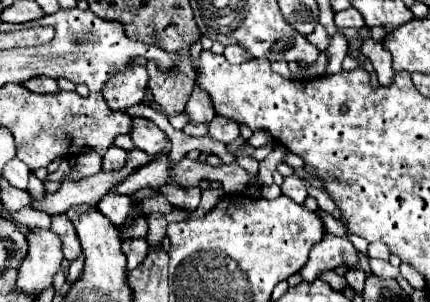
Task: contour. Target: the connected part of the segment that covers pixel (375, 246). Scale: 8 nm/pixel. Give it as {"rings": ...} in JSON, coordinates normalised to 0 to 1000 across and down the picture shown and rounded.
{"rings":[[[863,801],[853,821],[853,848],[858,854],[886,854],[886,861],[905,861],[909,834],[891,801]]]}

